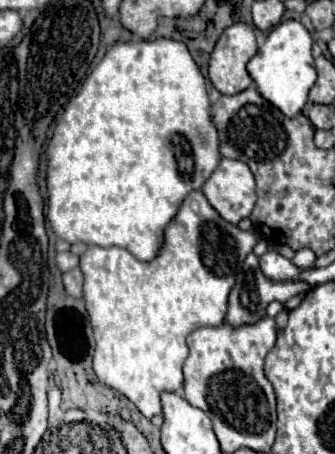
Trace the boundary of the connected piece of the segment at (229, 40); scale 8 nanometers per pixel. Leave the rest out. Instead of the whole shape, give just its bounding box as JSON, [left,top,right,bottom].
[208,23,254,95]

